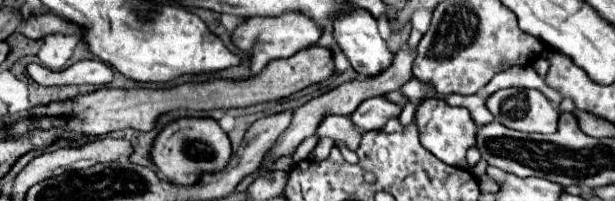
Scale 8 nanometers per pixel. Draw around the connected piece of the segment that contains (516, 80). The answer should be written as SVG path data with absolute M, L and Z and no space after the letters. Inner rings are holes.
M529 65L527 67L511 67L499 75L495 75L487 85L485 85L485 93L493 95L499 89L507 89L507 87L533 87L537 91L541 91L551 103L555 103L557 107L563 101L563 95L553 87L547 87L545 79L539 77Z

